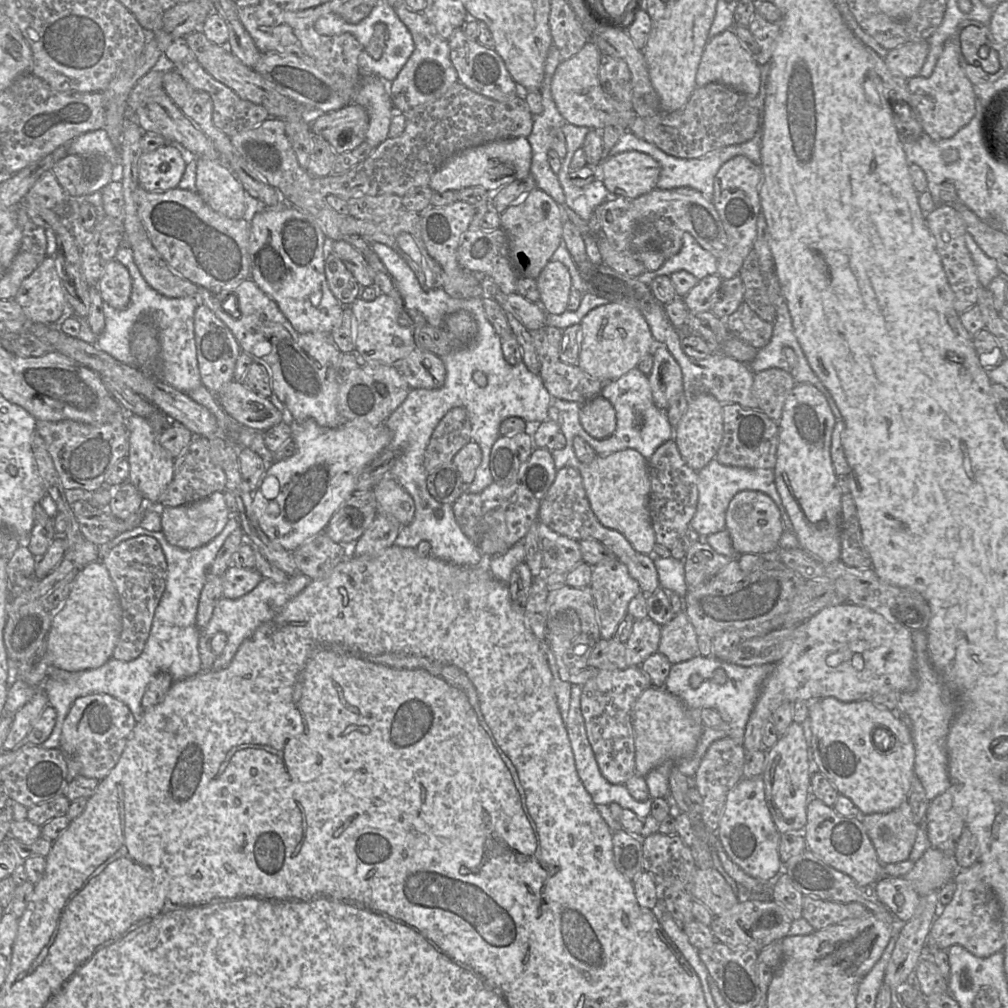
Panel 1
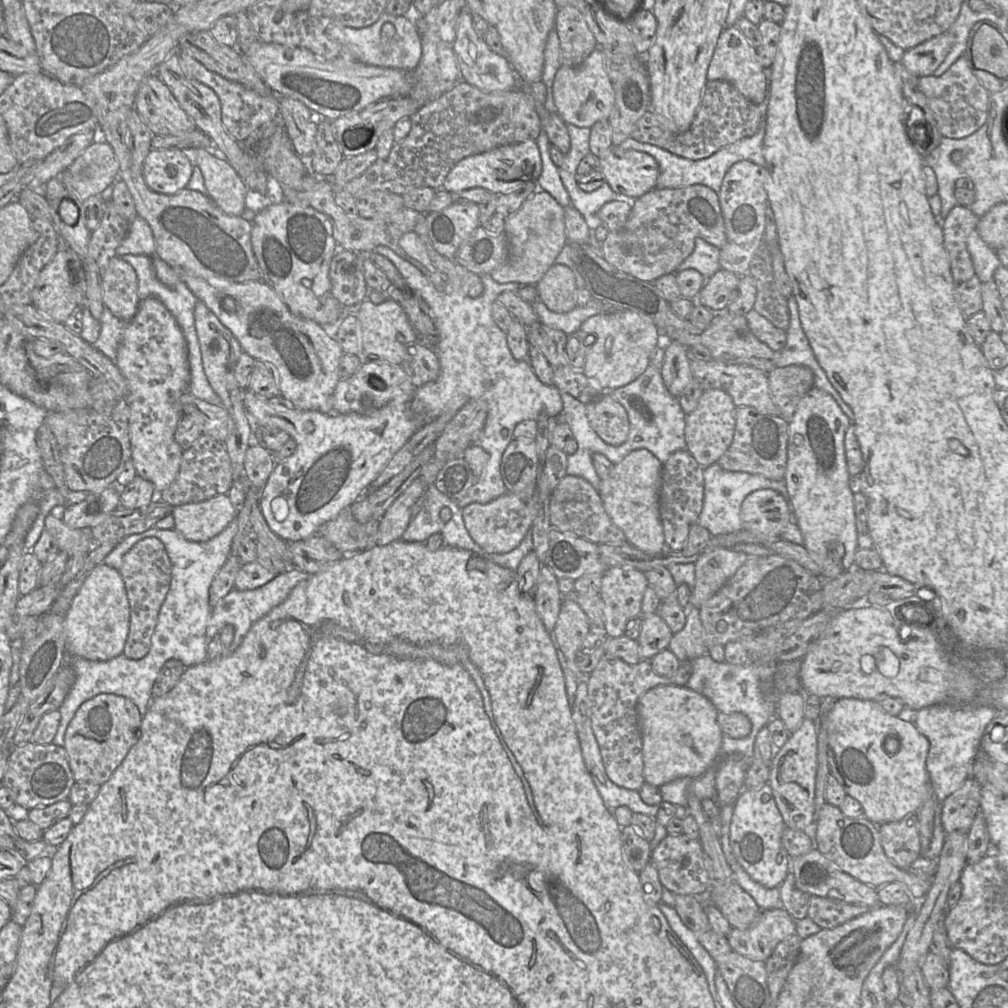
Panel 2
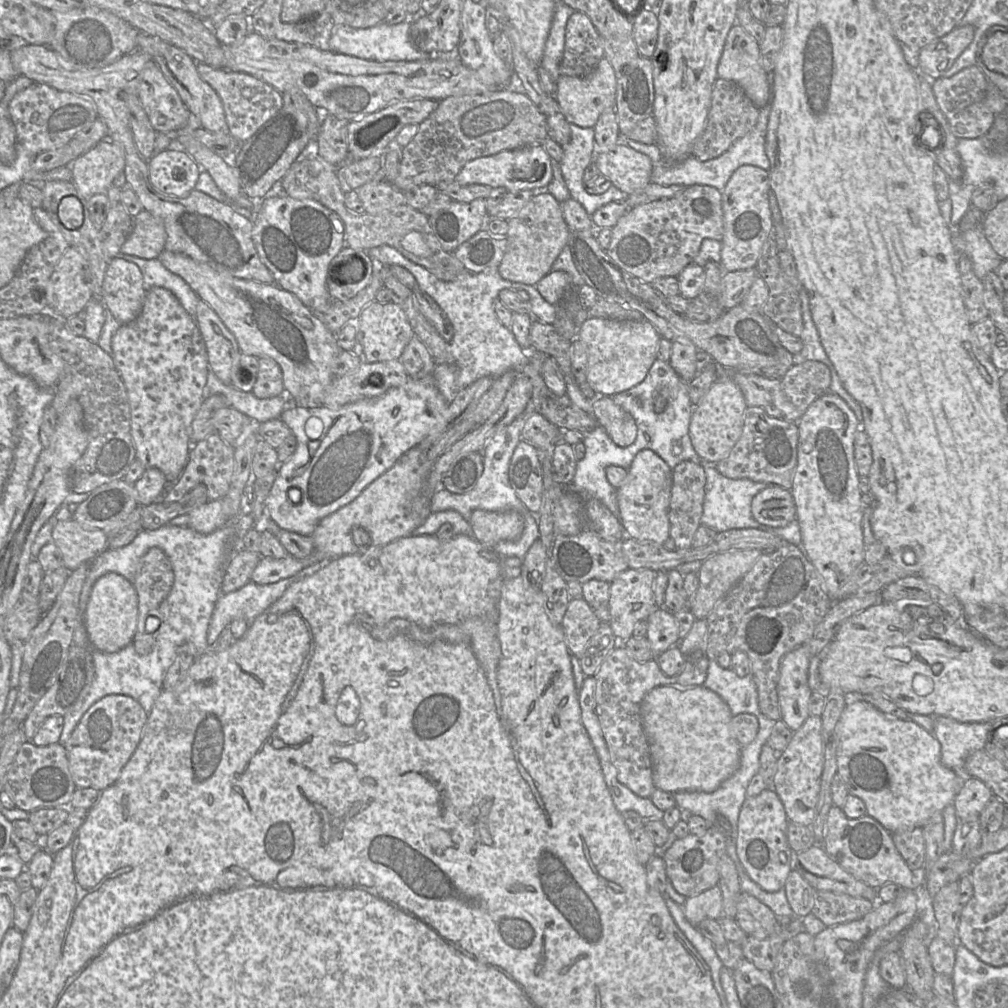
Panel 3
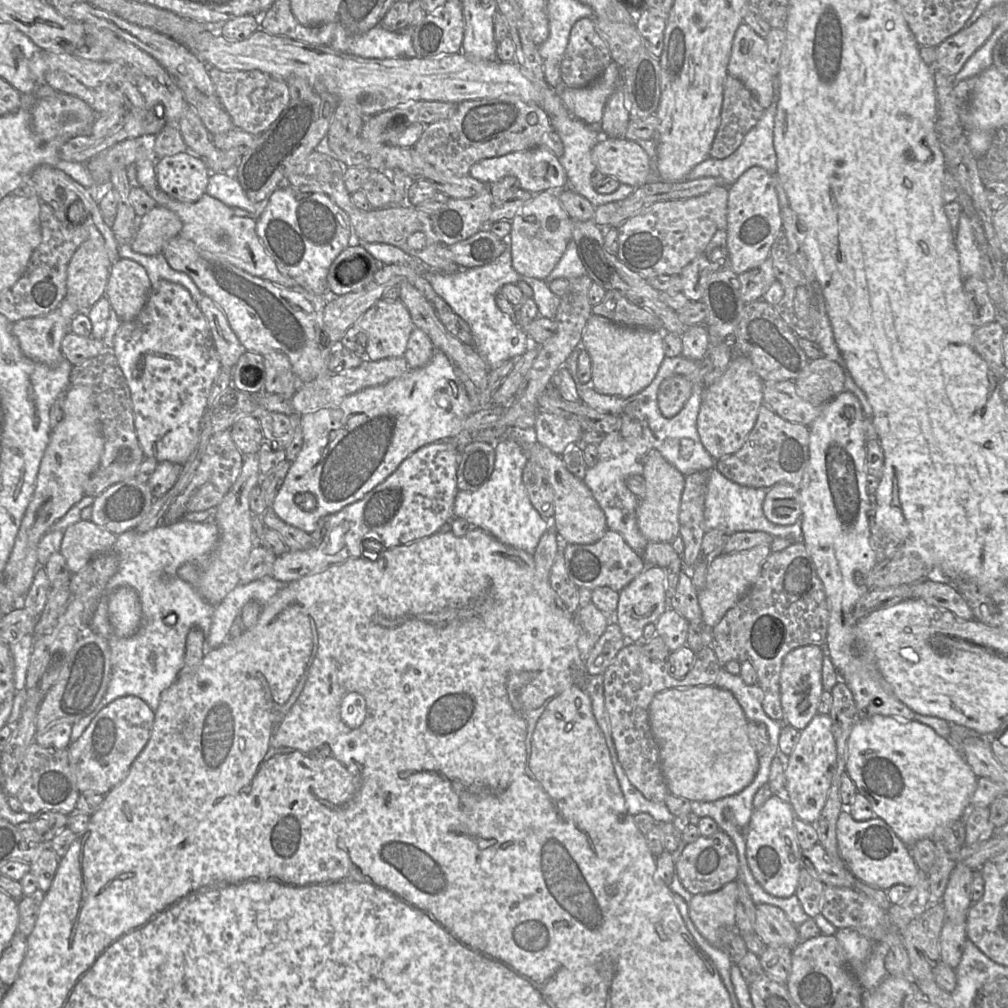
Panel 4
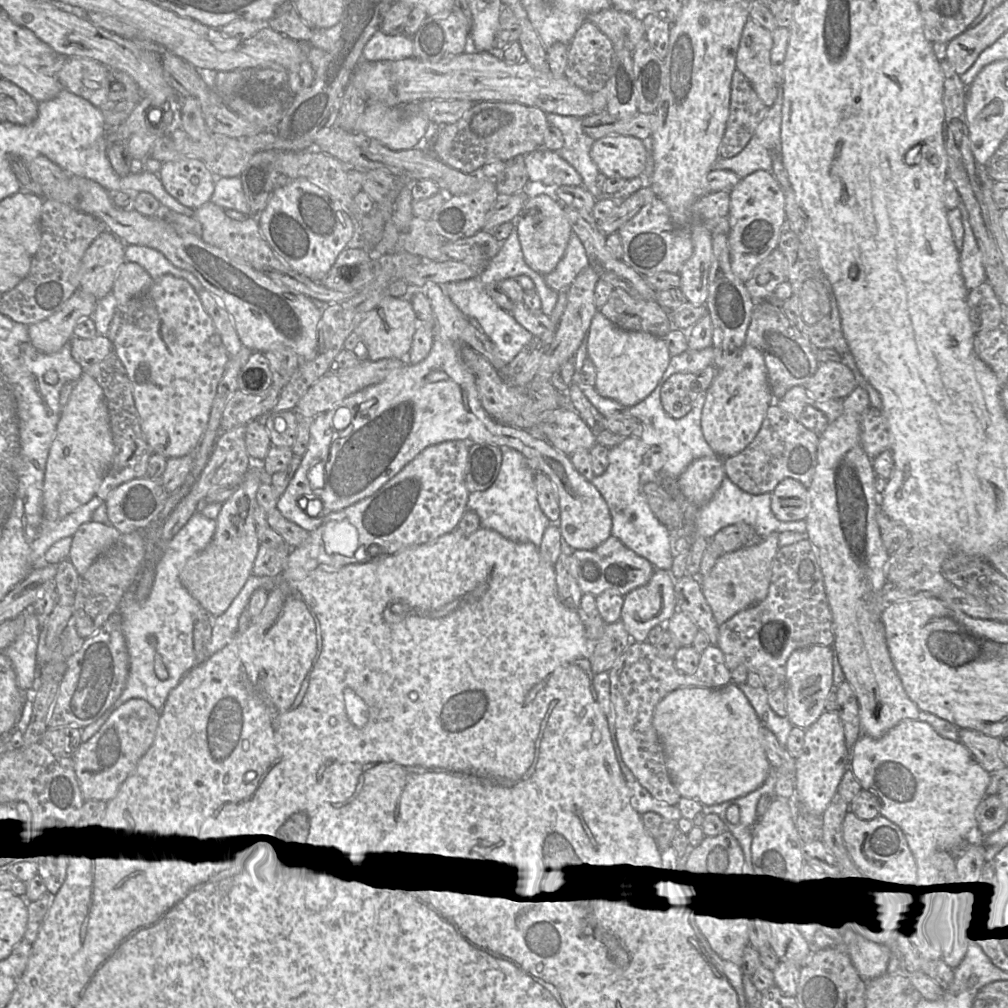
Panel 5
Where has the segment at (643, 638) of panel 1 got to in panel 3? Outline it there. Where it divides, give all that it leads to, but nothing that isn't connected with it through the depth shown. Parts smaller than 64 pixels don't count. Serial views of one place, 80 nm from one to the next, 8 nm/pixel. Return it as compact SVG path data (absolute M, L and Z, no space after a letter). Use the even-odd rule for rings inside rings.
M661 607L653 611L646 621L648 623L646 638L656 658L668 648L677 646L681 639L678 623L671 611Z

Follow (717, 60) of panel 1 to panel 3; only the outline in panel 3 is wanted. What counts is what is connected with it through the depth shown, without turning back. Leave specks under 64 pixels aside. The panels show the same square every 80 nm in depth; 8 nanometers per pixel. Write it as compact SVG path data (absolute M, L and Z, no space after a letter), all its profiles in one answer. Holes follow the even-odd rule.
M739 24L727 35L717 75L737 83L759 109L771 101L771 86L761 64L760 44Z

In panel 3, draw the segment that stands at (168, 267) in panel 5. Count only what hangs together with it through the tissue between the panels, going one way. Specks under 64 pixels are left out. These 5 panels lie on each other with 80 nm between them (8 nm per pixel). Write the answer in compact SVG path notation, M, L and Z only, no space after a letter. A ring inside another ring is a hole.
M128 254L119 257L136 264L142 272L146 292L154 287L162 287L172 292L185 311L195 318L198 296L178 275L167 270L159 258L145 259Z

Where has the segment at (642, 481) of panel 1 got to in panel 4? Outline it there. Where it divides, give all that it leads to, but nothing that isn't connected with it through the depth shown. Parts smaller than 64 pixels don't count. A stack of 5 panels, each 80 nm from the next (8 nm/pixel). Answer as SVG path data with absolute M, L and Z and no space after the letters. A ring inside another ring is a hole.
M656 450L643 456L643 473L646 495L637 507L637 525L641 534L649 542L671 543L679 536L679 510L684 489L685 476L670 465Z

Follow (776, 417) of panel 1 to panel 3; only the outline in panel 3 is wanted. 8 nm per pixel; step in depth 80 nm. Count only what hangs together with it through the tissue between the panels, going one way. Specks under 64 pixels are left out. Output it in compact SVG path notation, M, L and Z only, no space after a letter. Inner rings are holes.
M811 360L794 364L780 379L786 397L799 411L830 392L831 380L828 366Z

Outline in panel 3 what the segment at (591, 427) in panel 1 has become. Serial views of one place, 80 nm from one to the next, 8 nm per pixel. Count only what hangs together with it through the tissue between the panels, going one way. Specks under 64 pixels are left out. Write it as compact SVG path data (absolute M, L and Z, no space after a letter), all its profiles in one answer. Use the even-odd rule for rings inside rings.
M597 396L592 402L592 415L616 445L627 447L635 441L635 420L611 396Z

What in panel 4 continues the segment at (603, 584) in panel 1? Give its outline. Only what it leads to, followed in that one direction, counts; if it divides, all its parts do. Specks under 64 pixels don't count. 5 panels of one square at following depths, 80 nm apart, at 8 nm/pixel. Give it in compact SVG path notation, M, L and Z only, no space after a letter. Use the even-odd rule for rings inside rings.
M647 566L625 588L619 592L616 612L612 617L621 629L627 642L641 642L647 624L654 623L669 608L665 589L666 572L664 568Z

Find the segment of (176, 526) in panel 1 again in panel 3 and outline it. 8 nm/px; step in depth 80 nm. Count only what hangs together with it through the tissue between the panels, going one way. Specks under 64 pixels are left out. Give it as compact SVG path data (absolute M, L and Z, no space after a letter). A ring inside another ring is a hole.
M222 499L210 500L193 508L189 513L188 527L200 534L210 534L224 526L229 517L224 513Z

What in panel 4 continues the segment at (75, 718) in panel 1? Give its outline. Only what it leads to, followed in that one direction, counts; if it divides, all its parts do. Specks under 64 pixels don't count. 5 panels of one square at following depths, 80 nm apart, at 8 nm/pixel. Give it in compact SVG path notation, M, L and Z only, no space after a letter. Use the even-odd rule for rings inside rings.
M123 696L101 708L81 736L68 747L69 764L80 793L95 792L105 796L118 786L128 775L137 757L145 748L151 736L155 713L140 698Z

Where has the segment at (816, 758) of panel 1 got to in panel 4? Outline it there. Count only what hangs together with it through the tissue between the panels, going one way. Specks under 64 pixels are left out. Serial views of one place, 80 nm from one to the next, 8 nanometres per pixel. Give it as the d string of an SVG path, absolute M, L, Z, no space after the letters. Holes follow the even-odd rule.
M875 715L857 721L849 736L847 748L846 772L858 792L870 801L875 815L883 819L908 847L920 839L931 839L938 827L954 825L961 819L965 821L978 777L963 753L931 727L915 720Z

